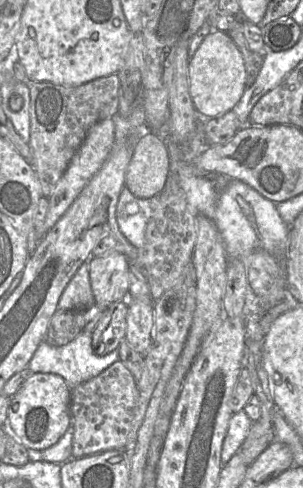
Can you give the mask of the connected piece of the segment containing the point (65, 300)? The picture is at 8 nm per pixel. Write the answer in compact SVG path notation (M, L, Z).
M88 262L83 263L73 275L58 301L58 309L85 310L94 304Z

